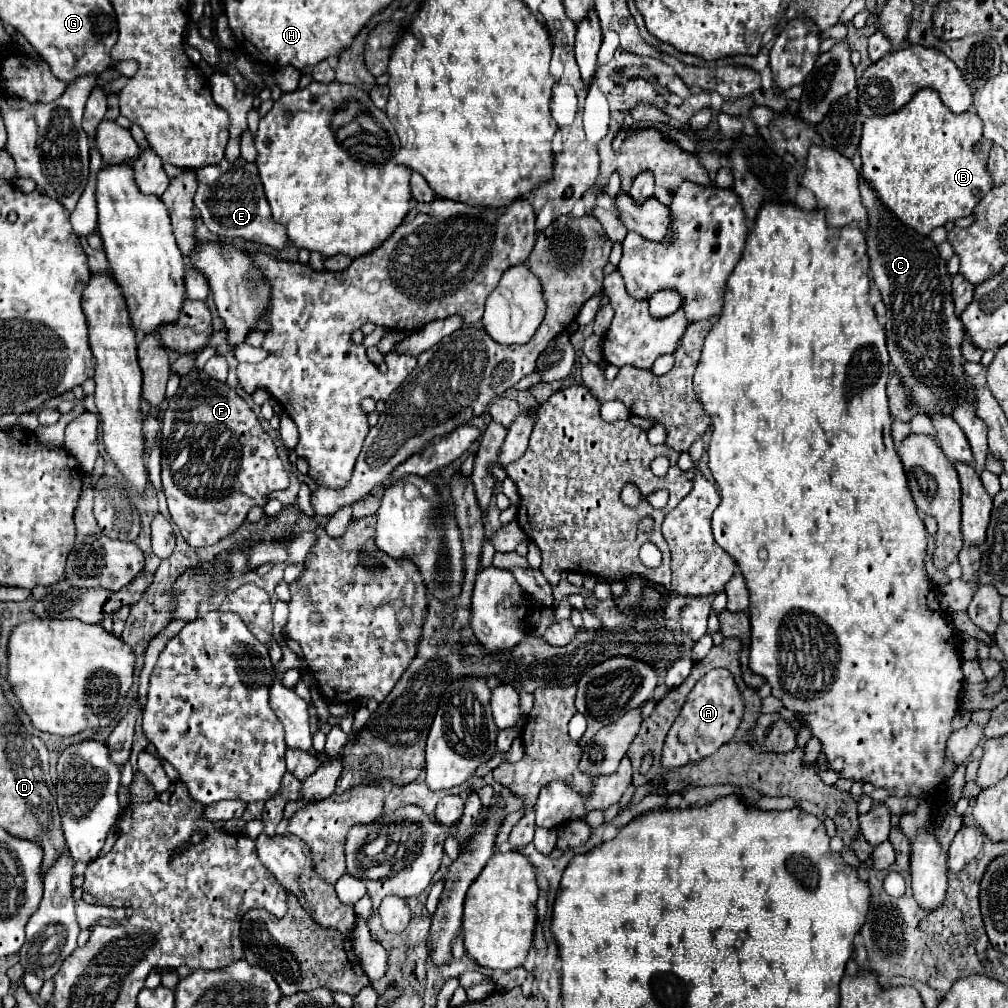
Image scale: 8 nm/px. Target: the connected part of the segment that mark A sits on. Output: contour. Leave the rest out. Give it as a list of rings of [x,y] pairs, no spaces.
[[[714,669],[706,673],[690,691],[680,715],[672,723],[664,747],[660,763],[664,771],[672,771],[678,767],[684,767],[694,761],[702,761],[710,757],[714,751],[718,751],[724,743],[728,743],[734,735],[734,731],[740,725],[744,713],[742,695],[734,683],[734,677],[726,669]]]

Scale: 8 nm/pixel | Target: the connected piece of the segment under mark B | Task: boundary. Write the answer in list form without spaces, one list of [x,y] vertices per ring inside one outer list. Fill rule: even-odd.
[[[922,89],[904,109],[884,117],[868,117],[864,121],[860,139],[862,177],[898,221],[916,229],[920,235],[928,235],[934,227],[972,215],[982,197],[994,187],[986,167],[990,149],[992,143],[982,135],[982,121],[976,113],[966,111],[962,115],[954,115],[944,107],[934,89]]]

